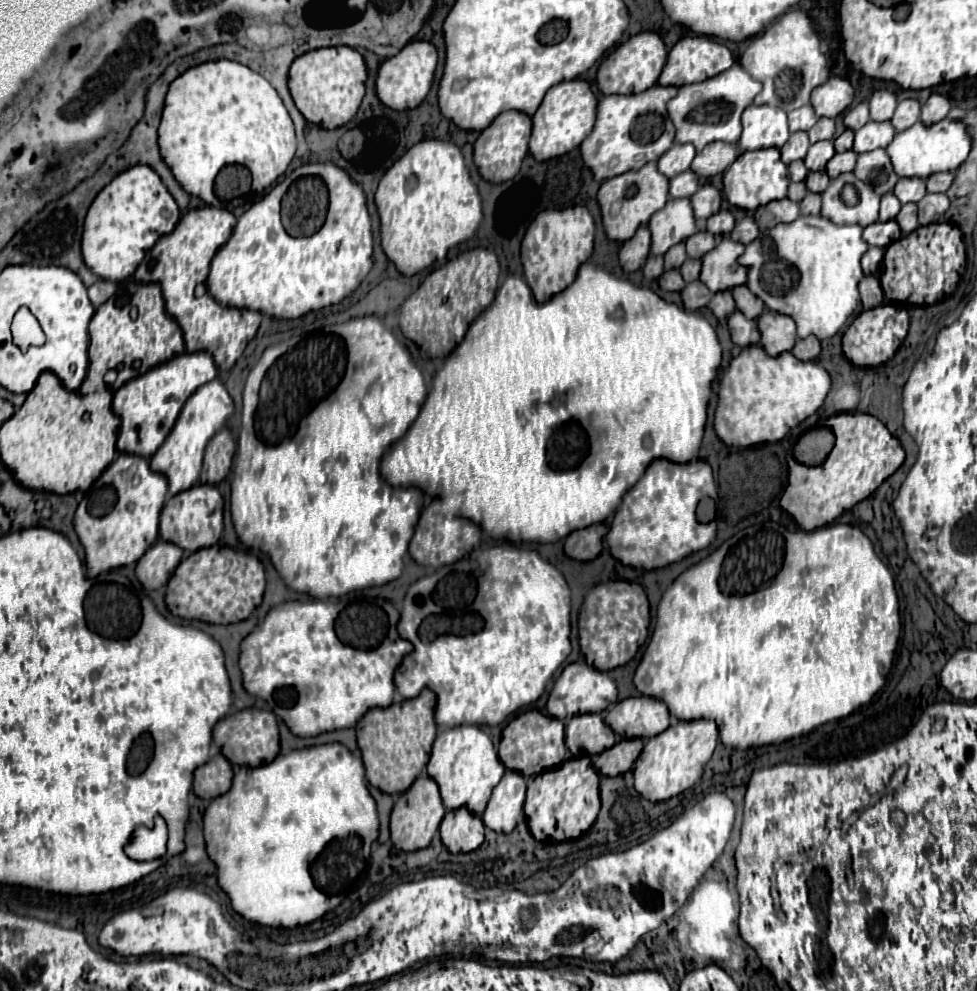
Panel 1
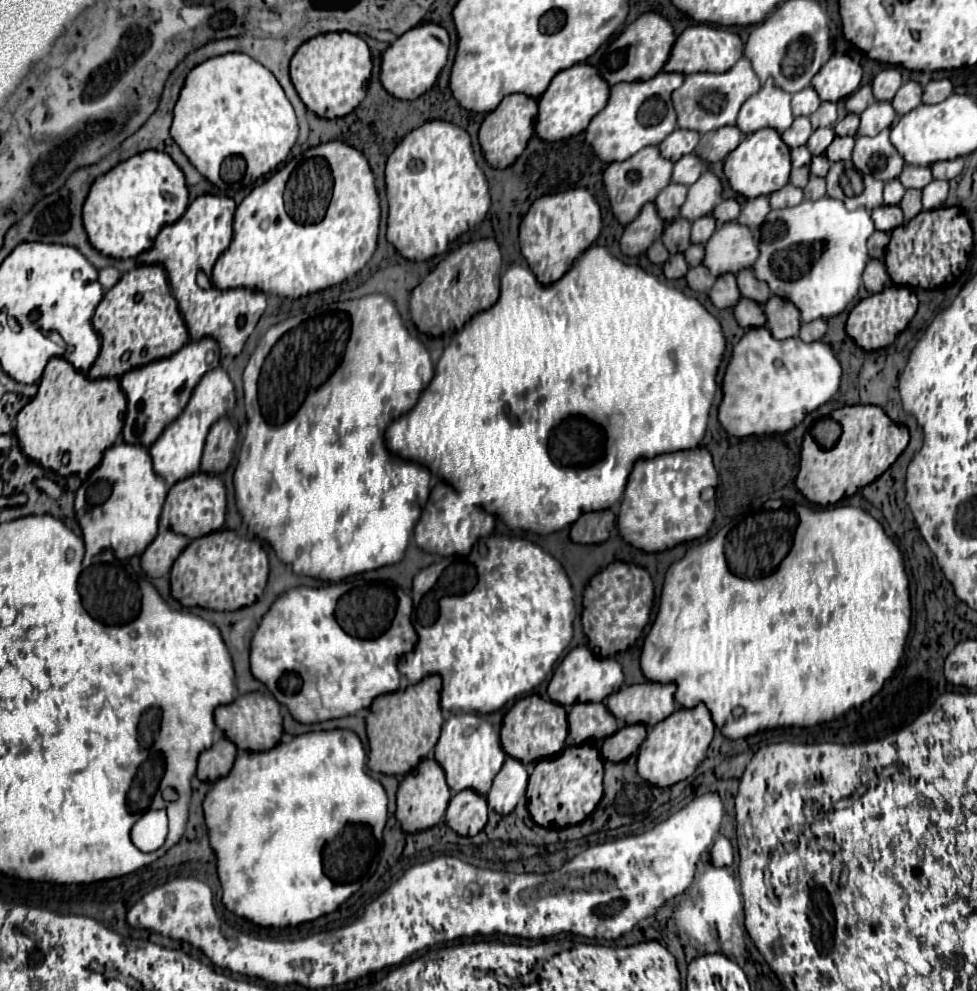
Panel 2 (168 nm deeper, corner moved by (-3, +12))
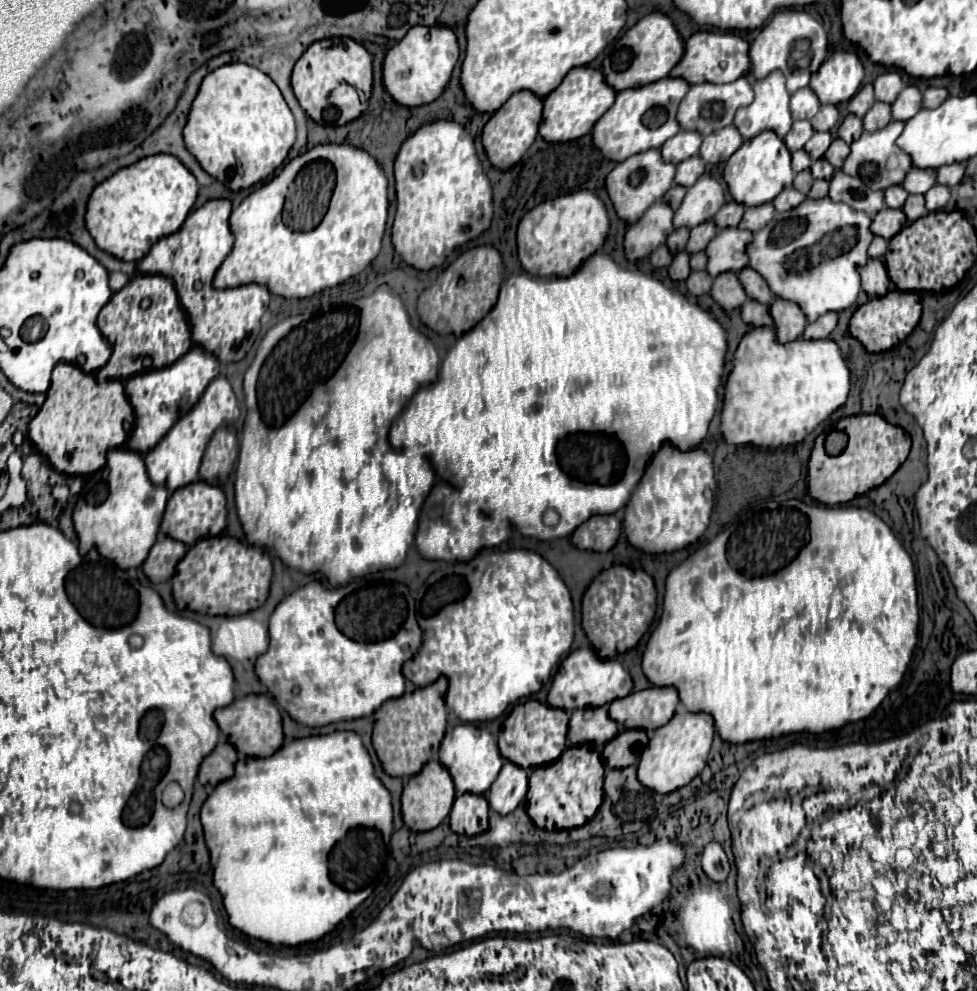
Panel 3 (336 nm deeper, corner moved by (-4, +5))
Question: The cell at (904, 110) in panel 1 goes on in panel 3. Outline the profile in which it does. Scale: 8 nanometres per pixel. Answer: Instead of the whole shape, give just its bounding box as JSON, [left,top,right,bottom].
[892,86,922,122]

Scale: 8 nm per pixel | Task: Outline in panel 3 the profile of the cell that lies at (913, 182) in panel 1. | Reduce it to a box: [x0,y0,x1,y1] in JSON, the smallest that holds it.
[902,168,936,194]

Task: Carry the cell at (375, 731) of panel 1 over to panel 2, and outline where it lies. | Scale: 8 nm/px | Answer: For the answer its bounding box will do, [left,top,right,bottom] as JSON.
[367,675,443,775]

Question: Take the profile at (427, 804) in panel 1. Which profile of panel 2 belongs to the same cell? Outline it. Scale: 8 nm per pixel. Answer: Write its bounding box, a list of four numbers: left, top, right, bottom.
[395,759,451,833]

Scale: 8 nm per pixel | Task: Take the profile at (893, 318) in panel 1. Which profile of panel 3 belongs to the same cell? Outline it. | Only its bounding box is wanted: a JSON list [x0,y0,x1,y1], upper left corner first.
[850,290,922,352]

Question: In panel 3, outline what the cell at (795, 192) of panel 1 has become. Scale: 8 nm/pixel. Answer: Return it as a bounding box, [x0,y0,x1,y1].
[794,170,814,196]

